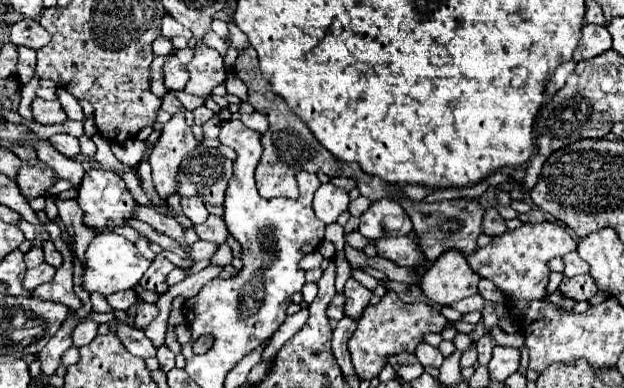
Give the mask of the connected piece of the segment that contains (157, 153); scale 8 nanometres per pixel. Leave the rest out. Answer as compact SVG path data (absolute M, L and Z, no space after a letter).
M179 111L165 123L161 139L155 143L149 163L153 169L153 185L157 195L165 201L169 195L177 193L177 173L181 161L197 145L191 127L185 123L185 113Z

